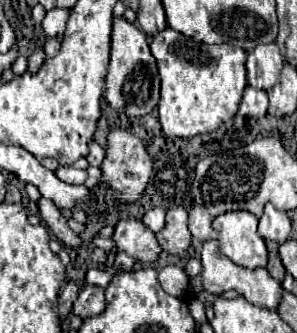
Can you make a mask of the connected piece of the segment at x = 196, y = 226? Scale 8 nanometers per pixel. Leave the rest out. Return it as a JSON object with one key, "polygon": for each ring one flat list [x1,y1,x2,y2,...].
{"polygon":[[192,206,190,210,190,232,196,240,212,240,216,238,216,230,212,228,212,216,204,206]]}

